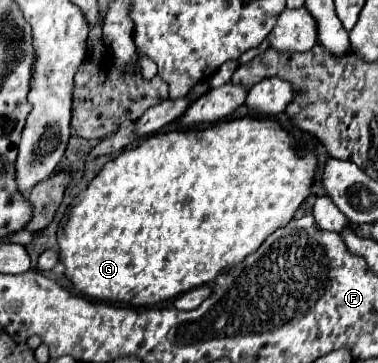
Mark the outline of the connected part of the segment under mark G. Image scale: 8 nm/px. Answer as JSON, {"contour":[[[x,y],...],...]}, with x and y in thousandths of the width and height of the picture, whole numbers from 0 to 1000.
{"contour":[[[653,317],[622,333],[579,333],[548,350],[511,350],[505,361],[479,355],[479,361],[399,372],[368,405],[336,410],[310,438],[288,444],[272,460],[272,471],[235,504],[235,515],[198,543],[183,609],[172,614],[156,653],[161,725],[177,736],[172,758],[188,769],[188,780],[214,813],[251,829],[315,835],[315,840],[347,840],[347,846],[399,846],[399,840],[447,829],[500,796],[558,780],[590,741],[622,725],[638,725],[653,702],[675,697],[690,680],[690,669],[706,658],[706,647],[754,625],[775,603],[796,559],[823,537],[833,477],[839,477],[839,427],[828,421],[828,410],[807,410],[807,433],[791,427],[775,372],[759,366],[733,333],[717,333],[717,328],[680,328]]]}

